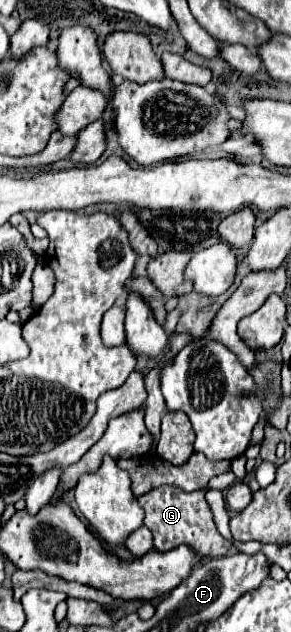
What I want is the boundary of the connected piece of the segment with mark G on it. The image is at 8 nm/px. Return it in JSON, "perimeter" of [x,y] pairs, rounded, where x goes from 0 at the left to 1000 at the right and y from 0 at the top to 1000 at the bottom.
{"perimeter":[[[550,769],[522,775],[515,782],[495,782],[474,788],[481,801],[502,807],[495,829],[529,845],[536,870],[564,873],[619,861],[639,861],[701,883],[749,883],[749,880],[770,880],[797,867],[797,861],[770,848],[756,848],[756,842],[742,839],[742,829],[729,823],[729,810],[701,791],[701,782],[708,775],[632,778],[612,769]]]}

